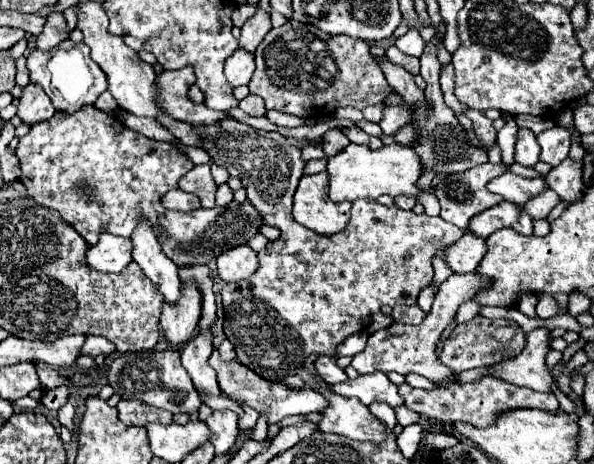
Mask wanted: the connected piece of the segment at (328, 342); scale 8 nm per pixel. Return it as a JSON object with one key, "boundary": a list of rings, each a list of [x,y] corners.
{"boundary":[[[231,117],[223,119],[223,123],[217,123],[215,127],[195,127],[195,131],[207,139],[203,149],[211,155],[211,159],[217,161],[219,167],[225,167],[231,177],[241,179],[251,205],[259,211],[259,215],[263,215],[263,223],[281,231],[277,241],[269,241],[267,247],[259,251],[259,267],[247,281],[231,283],[221,289],[225,311],[223,331],[237,351],[237,361],[247,365],[263,379],[283,387],[311,387],[323,393],[327,407],[321,411],[321,431],[345,435],[355,441],[381,443],[385,439],[385,427],[369,413],[367,405],[363,405],[359,399],[335,395],[331,387],[315,373],[313,365],[321,355],[335,357],[335,347],[339,347],[339,343],[343,343],[349,335],[369,327],[371,317],[383,305],[415,305],[421,289],[425,289],[433,279],[435,253],[441,247],[455,243],[465,231],[441,217],[429,217],[425,213],[415,215],[413,211],[403,211],[397,205],[383,207],[371,199],[357,199],[351,209],[351,219],[343,231],[335,235],[315,235],[299,225],[291,215],[293,195],[305,169],[299,147],[291,147],[291,143],[287,143],[287,139],[275,131],[261,131]]]}

